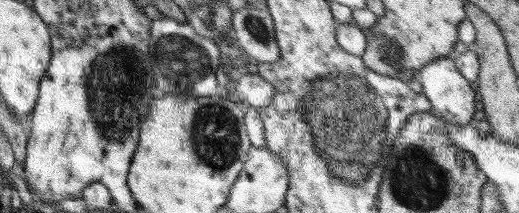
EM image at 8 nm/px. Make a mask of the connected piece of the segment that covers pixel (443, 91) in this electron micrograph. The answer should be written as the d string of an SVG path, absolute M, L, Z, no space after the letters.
M448 57L440 58L428 63L419 72L417 78L422 84L424 96L430 101L431 110L444 121L450 121L452 125L468 125L473 122L472 117L476 111L475 103L478 97L472 90L469 80L458 73L456 64Z

